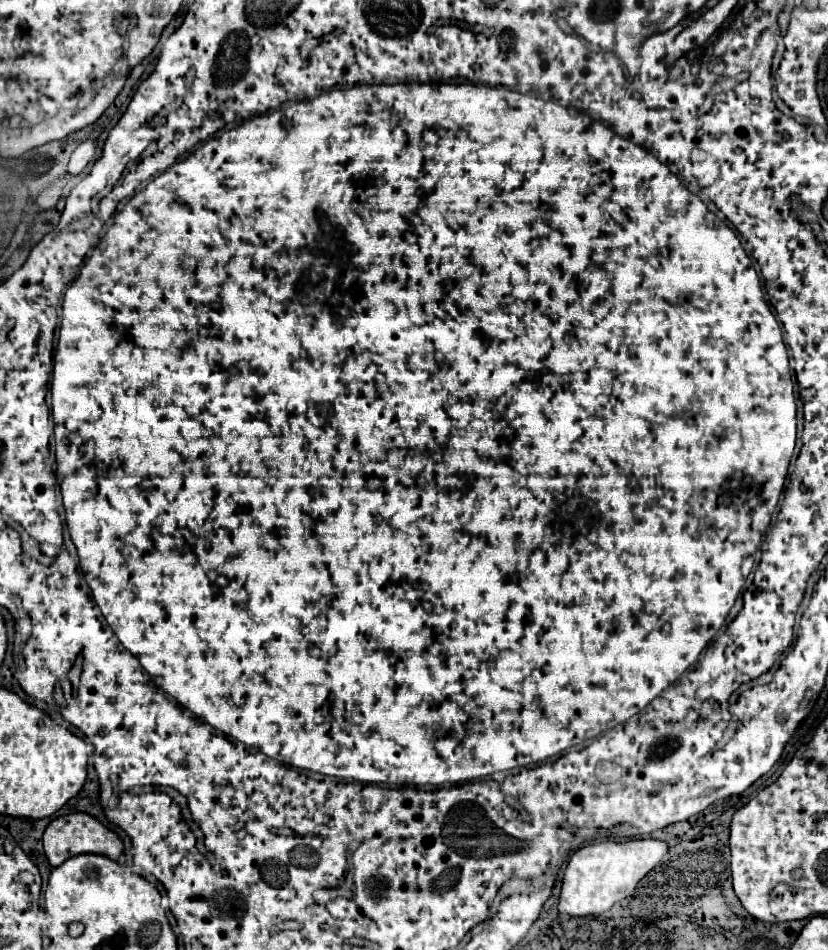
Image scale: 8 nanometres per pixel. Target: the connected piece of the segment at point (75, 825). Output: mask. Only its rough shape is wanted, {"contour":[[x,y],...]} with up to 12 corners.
{"contour":[[84,812],[54,818],[42,842],[48,864],[78,854],[118,860],[122,840]]}

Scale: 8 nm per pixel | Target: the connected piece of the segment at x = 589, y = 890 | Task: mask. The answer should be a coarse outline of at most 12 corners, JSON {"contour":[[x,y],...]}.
{"contour":[[662,840],[594,842],[566,866],[558,910],[608,912],[666,856]]}

